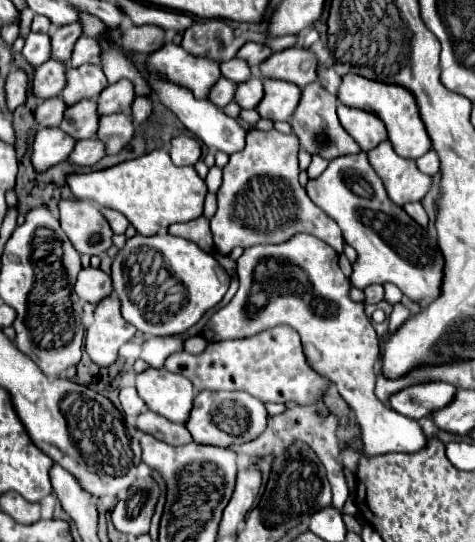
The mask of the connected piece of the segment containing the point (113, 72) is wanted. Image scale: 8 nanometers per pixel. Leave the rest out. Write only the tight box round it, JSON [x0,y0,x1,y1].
[102,45,150,93]

